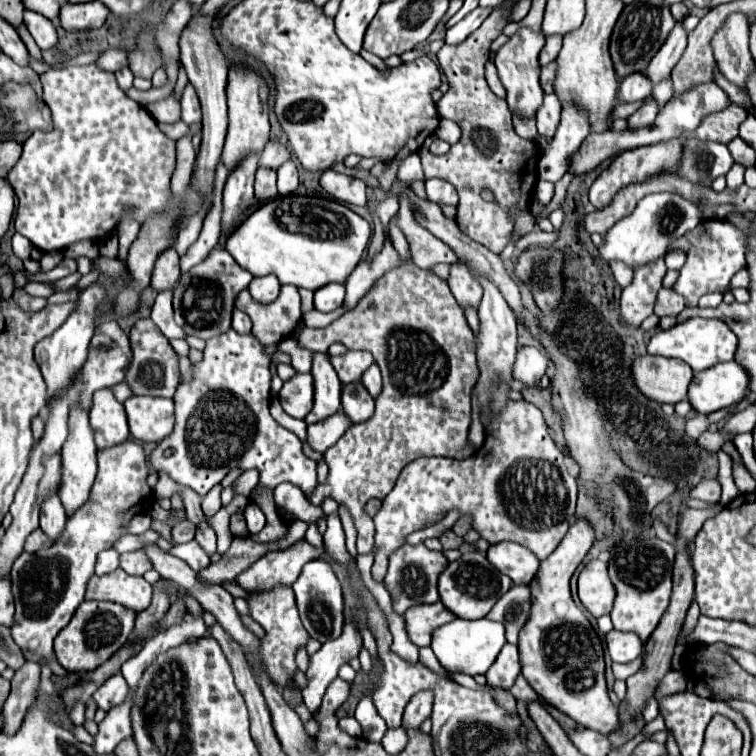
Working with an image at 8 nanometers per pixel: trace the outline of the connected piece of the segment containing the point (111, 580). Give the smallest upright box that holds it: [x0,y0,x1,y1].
[86,568,150,612]

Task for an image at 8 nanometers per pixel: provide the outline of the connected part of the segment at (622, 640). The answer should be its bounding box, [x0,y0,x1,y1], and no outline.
[606,630,642,662]

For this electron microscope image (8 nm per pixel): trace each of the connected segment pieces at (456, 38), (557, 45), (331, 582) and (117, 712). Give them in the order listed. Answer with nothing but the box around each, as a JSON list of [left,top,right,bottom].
[[446,6,492,44],[540,34,562,66],[292,560,344,642],[94,694,132,754]]

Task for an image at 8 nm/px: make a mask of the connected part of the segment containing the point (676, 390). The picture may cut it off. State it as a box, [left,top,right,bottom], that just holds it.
[632,354,694,404]

